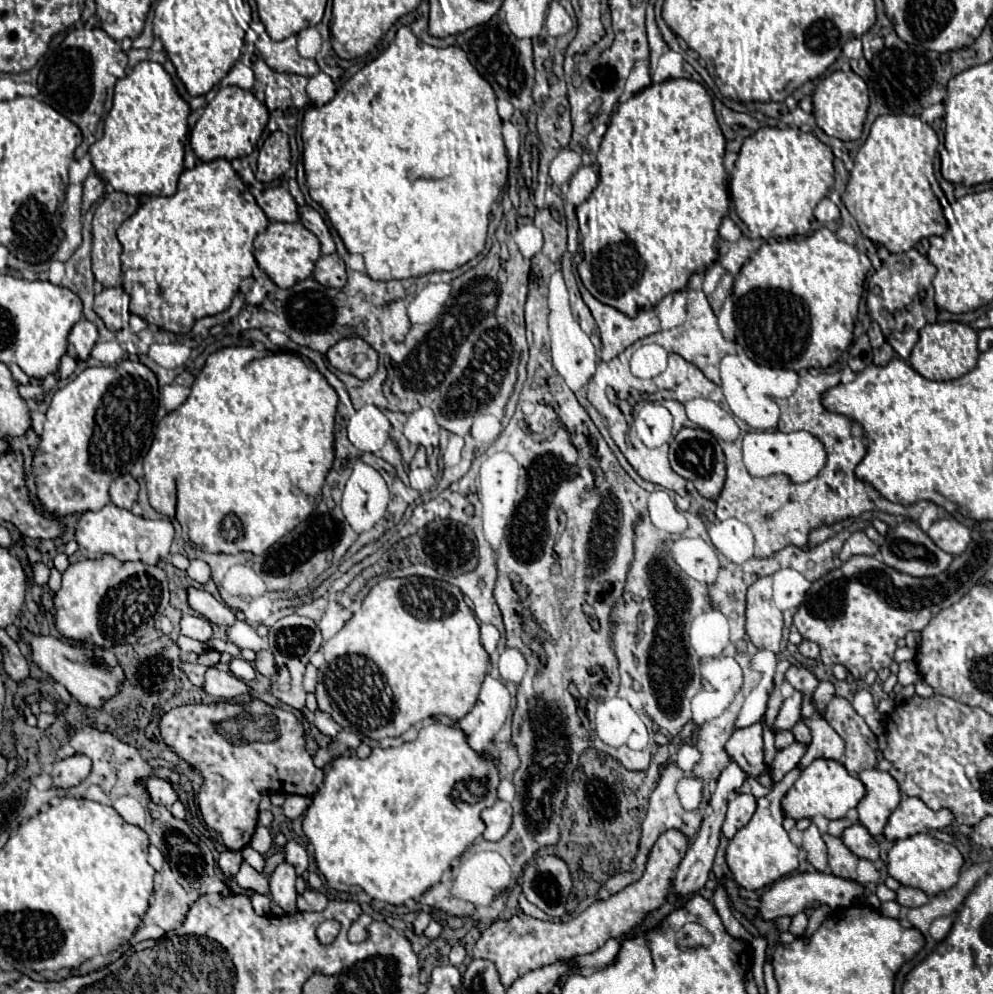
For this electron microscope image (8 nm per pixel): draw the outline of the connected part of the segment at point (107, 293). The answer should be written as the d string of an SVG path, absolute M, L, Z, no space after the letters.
M109 287L95 295L93 311L103 319L103 323L111 331L119 331L129 324L129 305L130 297L127 292L121 287Z

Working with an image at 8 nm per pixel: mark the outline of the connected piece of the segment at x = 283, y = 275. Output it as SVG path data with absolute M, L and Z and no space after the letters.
M271 223L263 233L255 237L255 259L259 267L279 287L293 287L295 283L311 277L315 261L321 257L317 237L301 223Z

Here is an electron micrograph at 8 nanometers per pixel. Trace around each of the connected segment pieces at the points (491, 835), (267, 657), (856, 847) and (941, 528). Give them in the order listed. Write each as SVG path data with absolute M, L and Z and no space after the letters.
M497 801L493 807L481 811L481 819L485 823L483 837L487 841L499 841L511 827L511 805L507 801Z
M259 651L257 659L255 659L255 669L265 675L265 677L273 677L277 673L277 667L273 663L273 655L271 651Z
M861 823L845 829L841 839L857 857L869 861L879 859L879 843L869 835L869 831L865 831L865 827L861 827Z
M939 519L931 525L931 529L927 531L927 535L931 537L931 541L943 549L949 555L961 555L969 541L971 541L971 533L969 529L955 521L955 519Z

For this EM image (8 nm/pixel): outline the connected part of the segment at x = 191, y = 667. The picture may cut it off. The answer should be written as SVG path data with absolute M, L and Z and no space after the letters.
M181 663L179 669L189 677L189 681L191 681L193 685L201 687L201 679L203 679L205 669L207 669L205 665L199 665L199 663Z

